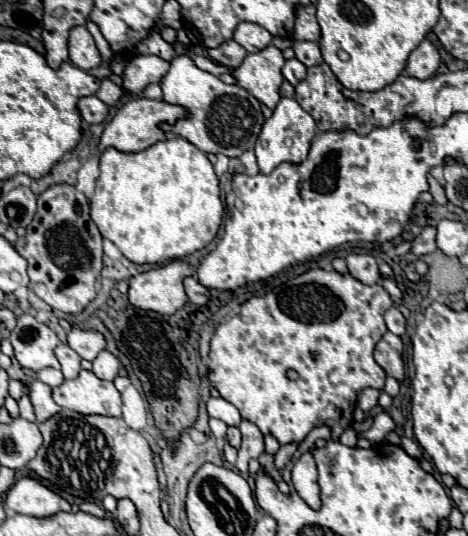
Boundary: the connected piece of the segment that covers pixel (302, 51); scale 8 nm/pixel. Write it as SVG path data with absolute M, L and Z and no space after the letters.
M296 41L294 43L294 53L296 53L296 59L302 61L306 67L314 67L314 65L322 63L320 47L314 41Z

